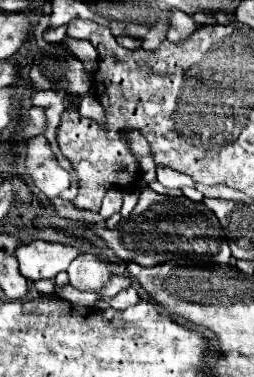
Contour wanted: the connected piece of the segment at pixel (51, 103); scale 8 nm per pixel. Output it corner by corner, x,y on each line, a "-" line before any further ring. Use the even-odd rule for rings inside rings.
47,92
47,94
35,94
33,98
33,106
41,106
45,110
45,118
47,118
47,127
43,136
47,139
51,146
54,156
58,159
63,167
63,155
60,155
60,149
56,141
56,132
59,126
61,114
67,106
79,106
81,96
73,96
73,100
69,100
67,92

